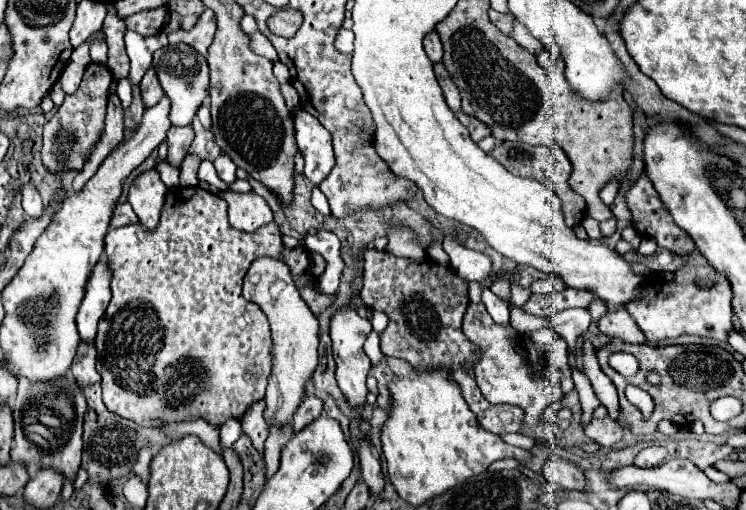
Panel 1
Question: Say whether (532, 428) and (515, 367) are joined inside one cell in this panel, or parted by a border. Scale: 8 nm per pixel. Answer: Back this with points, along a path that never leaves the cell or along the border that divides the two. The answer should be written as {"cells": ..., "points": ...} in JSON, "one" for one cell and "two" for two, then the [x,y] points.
{"cells":"one","points":[[539,396]]}

